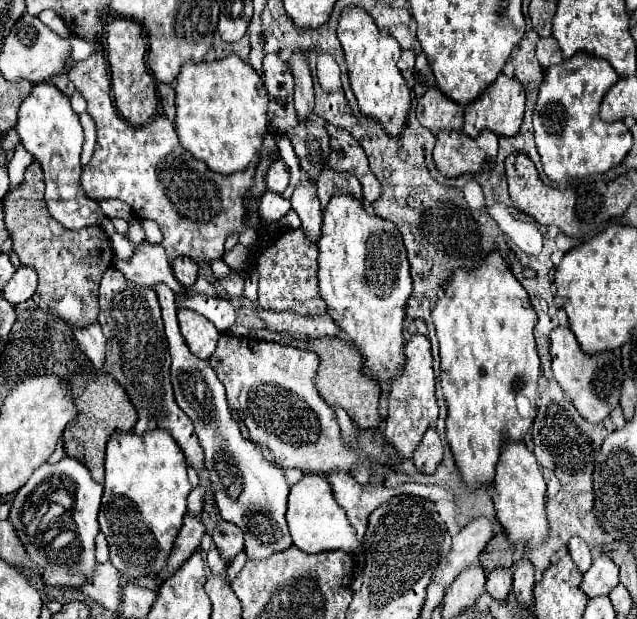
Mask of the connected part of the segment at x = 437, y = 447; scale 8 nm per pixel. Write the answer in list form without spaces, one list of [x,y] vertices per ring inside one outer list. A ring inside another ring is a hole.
[[[429,428],[421,440],[421,444],[417,446],[415,454],[413,454],[413,462],[415,466],[423,472],[423,474],[433,474],[435,468],[439,466],[443,458],[443,444],[441,438],[437,434],[435,428]]]

